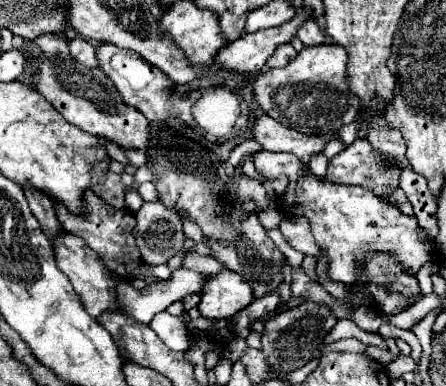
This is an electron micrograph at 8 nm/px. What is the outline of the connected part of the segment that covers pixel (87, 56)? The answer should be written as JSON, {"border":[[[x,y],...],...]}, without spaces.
{"border":[[[76,37],[68,43],[68,49],[72,53],[72,59],[82,63],[82,65],[88,65],[88,67],[94,67],[96,65],[96,47],[88,41],[84,41],[82,37]]]}

